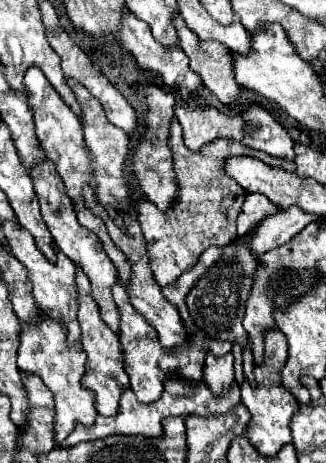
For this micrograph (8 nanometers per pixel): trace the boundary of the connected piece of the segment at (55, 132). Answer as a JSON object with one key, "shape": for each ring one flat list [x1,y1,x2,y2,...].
{"shape":[[29,67,25,77,23,77,23,85,27,89,27,105,33,113,33,121,35,121,35,133,37,133,37,141,39,141,39,147,43,149,45,157,51,159,55,163,55,169,57,173,61,175,63,183,65,183,65,193,69,195,73,207,75,207,75,213,77,213,77,221,79,225,83,225,85,229,93,231,99,241,103,243,103,249,105,253,109,255,109,259,113,261,113,265,117,267,123,283,127,283,127,275,129,275,129,269,131,265,127,263,127,257,123,255,123,251,119,251,113,243,111,243,111,237,107,235,107,229,103,227,103,221,99,221,95,215,91,215,91,211,85,209,83,205,83,197,81,197,81,187,87,183,87,185,93,185,93,179,91,179,91,171,87,171,87,151,83,151,83,131,79,127,79,117,59,99,59,93,51,87,51,83,47,83,45,75,37,69,37,67]]}

